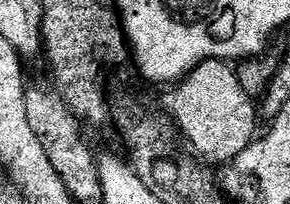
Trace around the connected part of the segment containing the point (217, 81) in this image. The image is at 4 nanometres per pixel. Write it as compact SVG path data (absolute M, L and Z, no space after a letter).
M205 60L167 92L164 108L181 139L183 136L206 160L229 165L259 135L255 97L244 94L237 71L225 60Z

